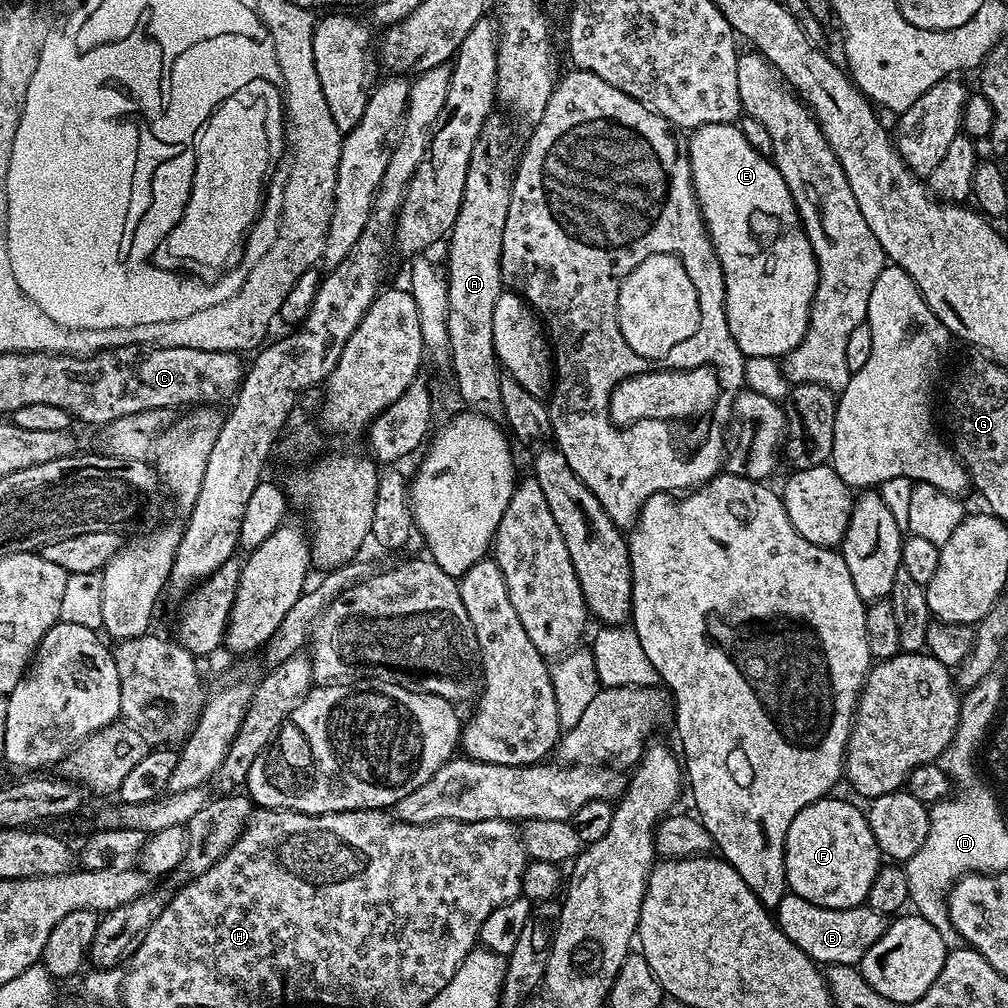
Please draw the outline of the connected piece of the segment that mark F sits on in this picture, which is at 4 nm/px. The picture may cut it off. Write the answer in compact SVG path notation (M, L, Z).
M816 800L798 810L790 830L786 830L784 869L791 895L806 898L806 902L827 908L859 908L868 899L870 882L882 867L882 855L868 825L867 815L848 800Z

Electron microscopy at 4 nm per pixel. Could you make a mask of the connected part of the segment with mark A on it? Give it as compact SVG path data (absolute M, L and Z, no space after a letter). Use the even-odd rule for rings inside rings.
M492 228L492 232L451 232L447 237L448 264L448 333L450 334L450 373L456 379L456 392L465 400L467 407L474 412L483 412L491 420L503 421L502 390L500 377L502 365L496 358L492 318L494 302L498 302L502 285L500 283L500 255L502 254L502 230Z

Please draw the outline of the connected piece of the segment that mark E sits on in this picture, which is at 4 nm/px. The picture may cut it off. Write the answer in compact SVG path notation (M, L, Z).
M735 123L728 124L704 124L691 133L686 144L688 165L692 171L692 189L696 192L696 201L700 203L700 212L704 215L704 224L708 227L708 237L718 254L718 262L724 271L724 302L726 310L726 322L729 323L734 341L744 357L771 356L783 358L789 352L793 352L802 342L802 338L808 329L808 319L812 309L812 299L818 286L818 262L814 258L814 250L808 241L808 235L804 233L804 225L800 222L800 216L796 213L796 203L790 194L790 186L786 186L786 178L776 169L775 163L767 155L752 149L750 142L746 140Z

